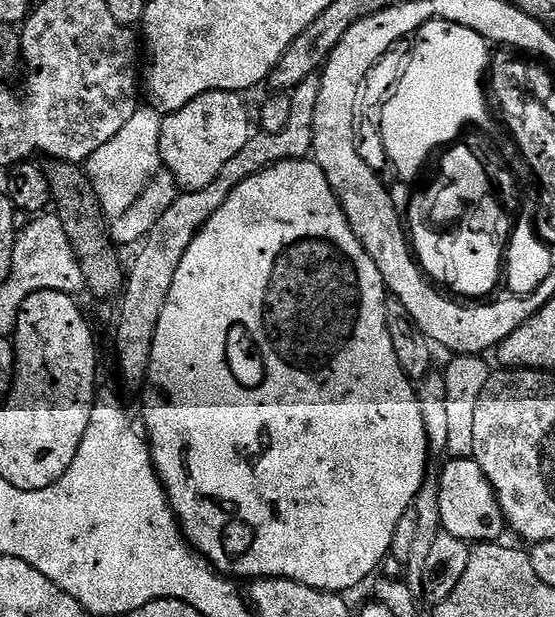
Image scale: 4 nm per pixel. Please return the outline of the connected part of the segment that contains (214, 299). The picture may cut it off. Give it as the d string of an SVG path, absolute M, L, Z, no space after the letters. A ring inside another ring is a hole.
M314 159L280 161L277 165L271 165L269 169L263 169L261 173L250 175L250 179L238 183L238 187L234 187L234 191L230 191L226 203L222 203L222 207L218 207L218 211L214 211L211 219L196 232L196 237L190 243L190 247L186 247L186 255L182 255L182 263L178 263L178 271L174 275L174 283L170 287L170 295L166 299L166 307L162 307L162 315L158 319L158 331L154 335L154 347L150 355L148 379L143 386L142 392L144 392L144 425L148 428L146 441L150 446L152 464L156 467L156 473L160 476L160 482L164 484L164 492L168 494L168 501L172 504L172 512L176 514L176 519L180 523L180 531L185 539L188 540L188 544L201 557L206 558L217 573L223 573L229 579L241 579L240 577L248 577L247 579L281 577L282 579L290 579L294 583L302 583L306 587L314 587L318 591L339 593L341 595L347 594L347 589L352 589L355 585L362 584L375 569L379 570L383 566L385 557L392 552L392 540L394 539L394 531L398 527L398 519L402 519L402 515L406 515L406 511L413 508L419 489L422 487L423 481L430 470L426 426L422 421L422 412L417 397L417 386L404 374L402 367L398 367L398 355L394 355L394 343L390 343L390 331L386 327L386 290L384 280L374 263L374 259L370 259L366 247L362 247L358 235L354 235L354 231L342 211L340 201L336 198L336 192L332 190L326 175L322 171L322 167ZM235 325L241 325L249 332L257 347L257 351L265 361L265 381L253 389L240 386L235 381L235 377L231 374L230 367L227 365L227 332Z

